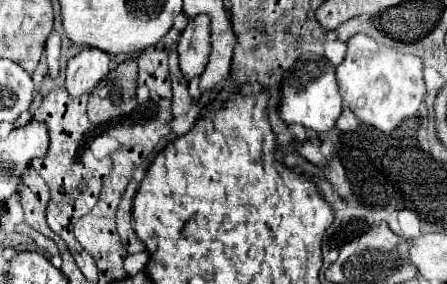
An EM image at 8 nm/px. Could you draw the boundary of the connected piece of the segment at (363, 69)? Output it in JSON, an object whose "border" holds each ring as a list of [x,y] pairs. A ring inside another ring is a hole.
{"border":[[[357,33],[347,41],[347,57],[337,67],[337,81],[345,105],[359,117],[359,121],[373,125],[383,133],[393,131],[403,119],[413,117],[427,91],[423,63],[417,55],[401,53],[365,33]]]}

